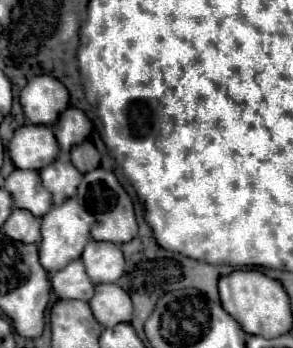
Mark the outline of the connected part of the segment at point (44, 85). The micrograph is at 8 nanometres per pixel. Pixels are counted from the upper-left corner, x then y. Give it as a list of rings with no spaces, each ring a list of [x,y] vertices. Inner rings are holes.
[[[35,76],[19,92],[21,108],[31,124],[53,126],[69,106],[67,88],[53,76]]]

